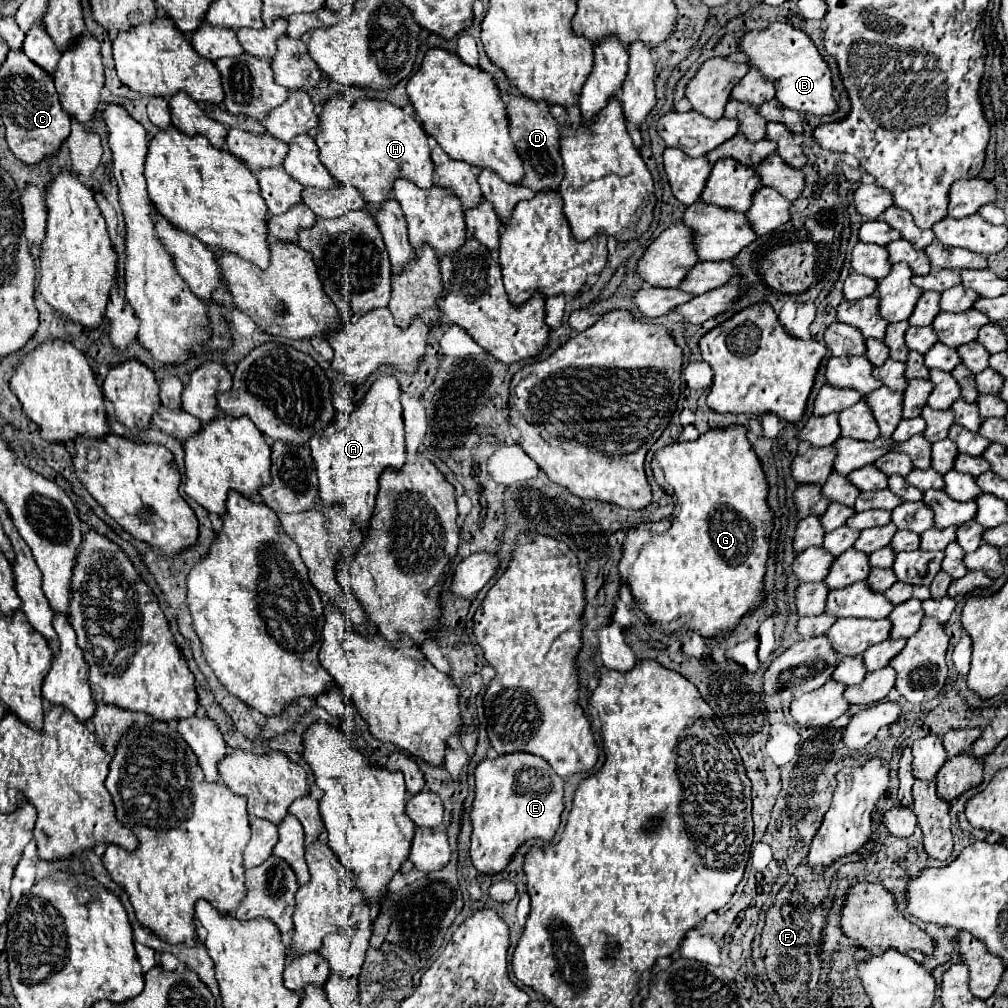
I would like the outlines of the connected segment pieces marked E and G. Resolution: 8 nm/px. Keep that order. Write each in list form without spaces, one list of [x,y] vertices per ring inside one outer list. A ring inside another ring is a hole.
[[[507,753],[495,759],[485,757],[475,767],[475,799],[471,809],[471,825],[473,825],[471,861],[475,869],[481,873],[503,871],[511,861],[513,853],[517,851],[517,847],[523,845],[527,839],[541,837],[549,841],[561,823],[561,811],[563,811],[563,779],[551,769],[549,763],[545,763],[543,757],[537,757],[533,753]]]
[[[729,425],[709,429],[697,441],[677,441],[653,455],[651,469],[657,485],[677,497],[677,513],[669,529],[655,533],[645,523],[627,531],[619,573],[629,583],[639,607],[661,625],[665,633],[677,627],[691,627],[703,637],[731,631],[743,615],[755,609],[763,595],[763,575],[769,553],[769,531],[773,513],[767,505],[767,481],[753,447],[747,441],[747,427]]]

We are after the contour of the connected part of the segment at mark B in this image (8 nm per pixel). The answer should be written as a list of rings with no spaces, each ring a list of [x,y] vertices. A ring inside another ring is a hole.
[[[771,23],[765,31],[747,31],[739,39],[739,49],[749,57],[749,65],[775,85],[775,99],[781,107],[813,115],[825,115],[837,109],[831,71],[813,41],[801,29],[795,29],[789,23]]]

